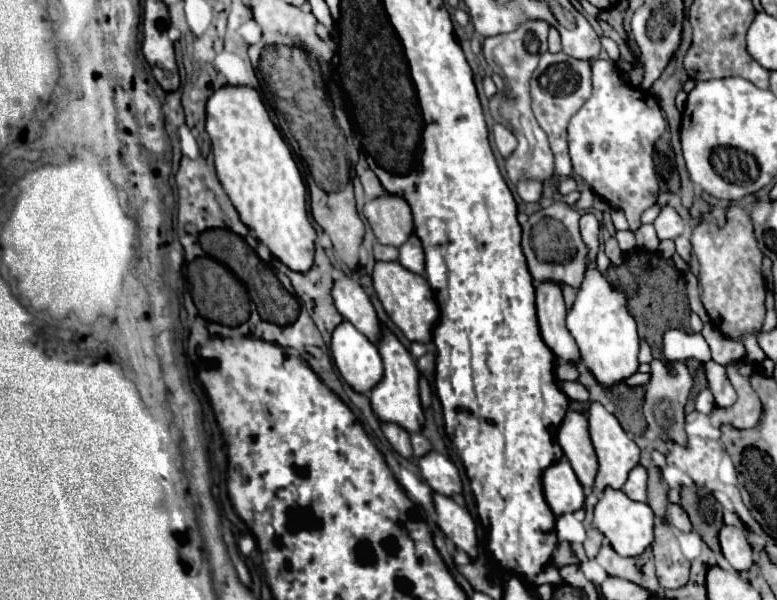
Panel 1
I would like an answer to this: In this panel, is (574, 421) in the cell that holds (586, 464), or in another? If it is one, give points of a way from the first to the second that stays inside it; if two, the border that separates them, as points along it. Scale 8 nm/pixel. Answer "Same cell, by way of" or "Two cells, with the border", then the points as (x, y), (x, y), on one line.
Same cell, by way of (572, 444)

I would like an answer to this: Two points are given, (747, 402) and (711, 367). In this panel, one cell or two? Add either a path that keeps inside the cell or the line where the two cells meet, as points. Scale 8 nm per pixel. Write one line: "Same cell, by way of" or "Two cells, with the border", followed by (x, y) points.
Two cells, with the border (716, 407), (722, 409), (730, 408), (738, 398), (738, 394), (727, 376), (724, 365)

